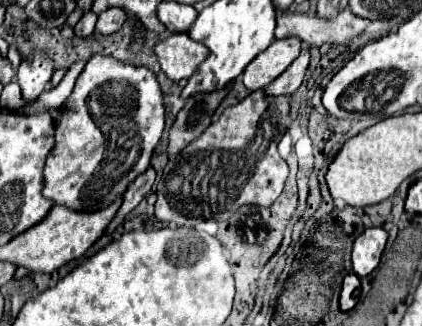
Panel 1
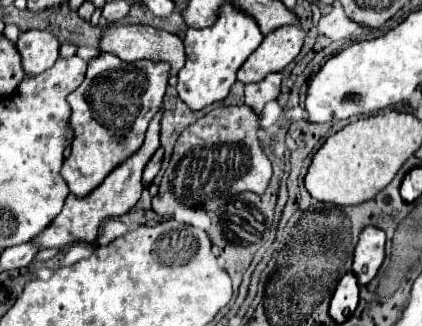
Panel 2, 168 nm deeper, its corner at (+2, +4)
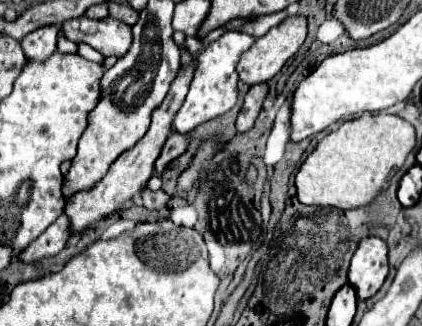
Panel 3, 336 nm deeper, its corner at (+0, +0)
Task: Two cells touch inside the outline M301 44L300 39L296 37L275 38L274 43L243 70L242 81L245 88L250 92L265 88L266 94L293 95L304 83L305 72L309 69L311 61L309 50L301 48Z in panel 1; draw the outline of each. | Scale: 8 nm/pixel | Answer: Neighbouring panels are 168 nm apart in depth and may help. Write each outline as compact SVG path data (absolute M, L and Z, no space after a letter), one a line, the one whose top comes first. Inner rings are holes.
M296 37L275 38L274 43L243 70L245 88L250 92L267 88L297 59L302 49L301 44Z
M302 48L297 59L287 67L287 70L283 71L277 79L265 88L266 94L293 95L304 83L305 72L309 69L310 61L309 50Z

